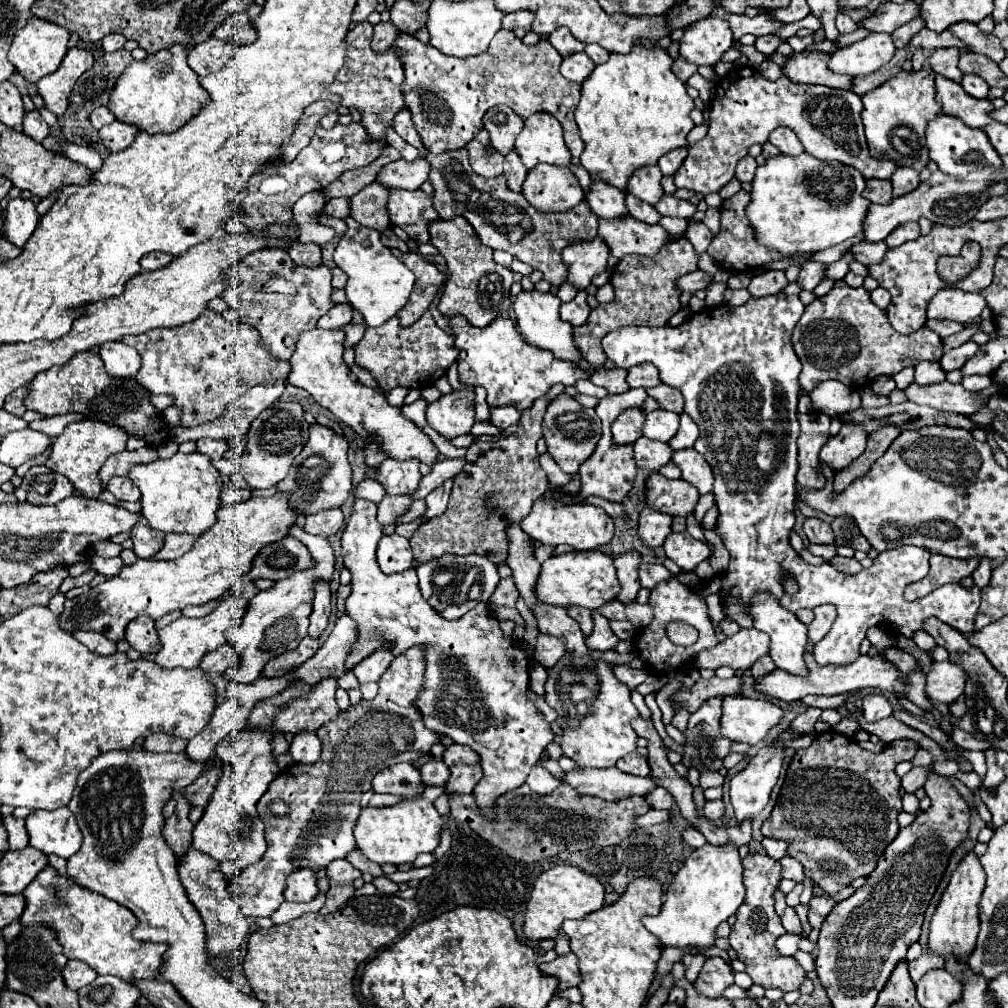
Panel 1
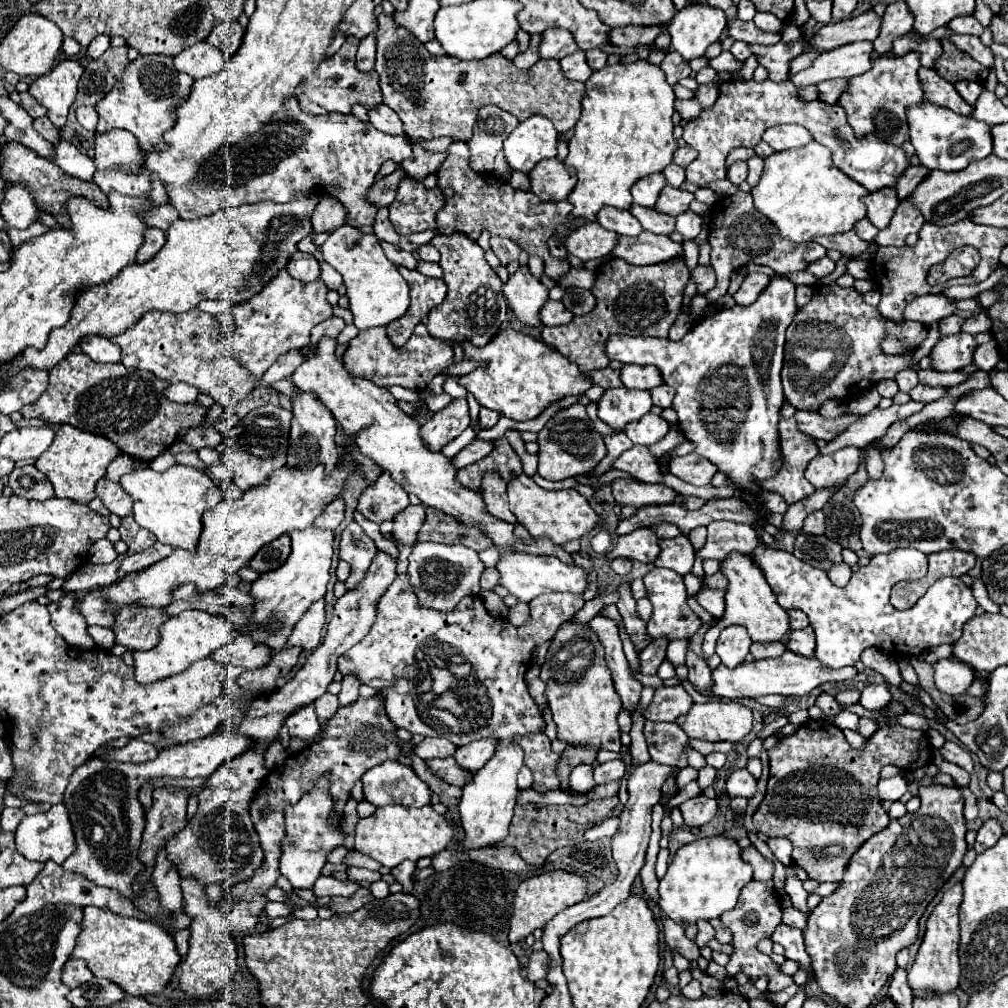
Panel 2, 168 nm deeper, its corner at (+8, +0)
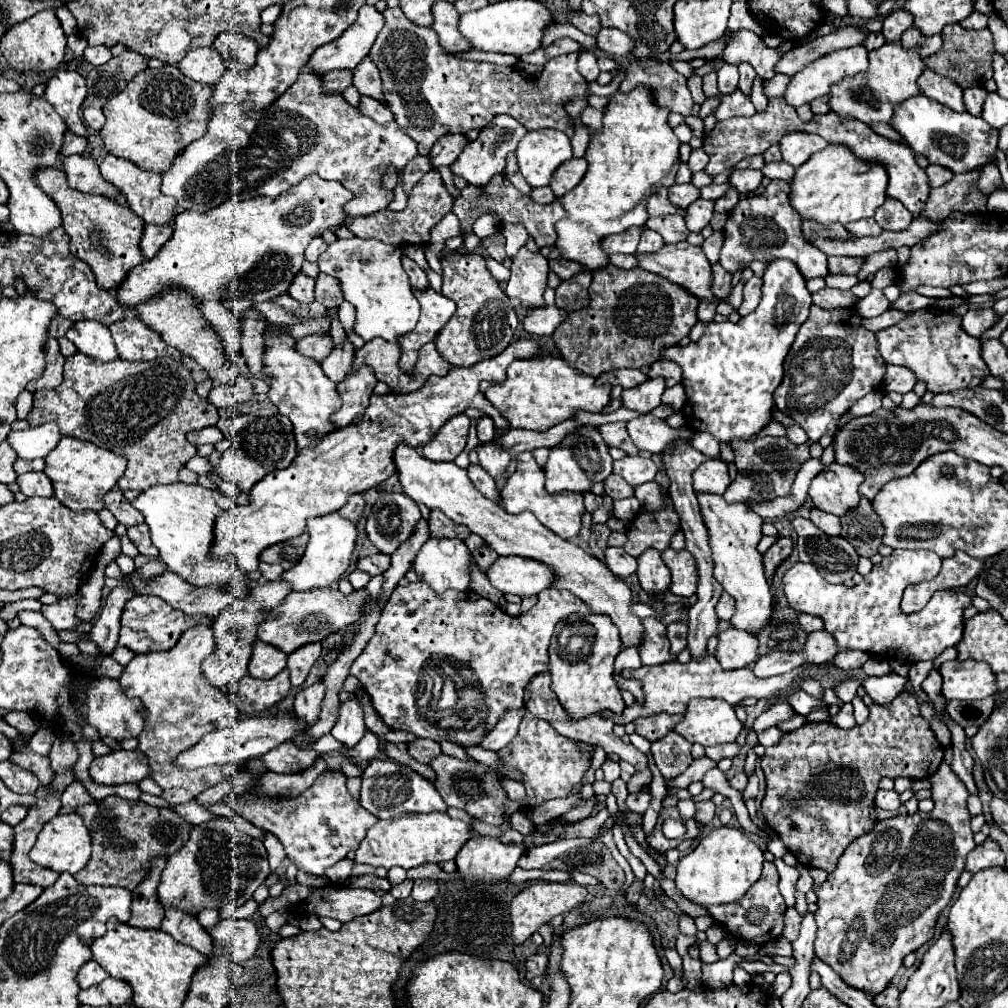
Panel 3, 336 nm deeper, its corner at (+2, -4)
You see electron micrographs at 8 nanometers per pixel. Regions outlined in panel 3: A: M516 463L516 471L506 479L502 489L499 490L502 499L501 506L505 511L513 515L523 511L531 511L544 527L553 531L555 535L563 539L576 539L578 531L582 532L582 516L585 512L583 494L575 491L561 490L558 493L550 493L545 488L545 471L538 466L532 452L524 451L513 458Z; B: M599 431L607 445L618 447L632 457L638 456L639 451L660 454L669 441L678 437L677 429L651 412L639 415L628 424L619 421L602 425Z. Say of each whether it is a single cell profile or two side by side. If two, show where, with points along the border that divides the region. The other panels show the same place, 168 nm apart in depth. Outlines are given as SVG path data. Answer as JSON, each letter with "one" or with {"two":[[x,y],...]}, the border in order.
{"A":"one","B":{"two":[[626,424],[627,435],[639,450]]}}

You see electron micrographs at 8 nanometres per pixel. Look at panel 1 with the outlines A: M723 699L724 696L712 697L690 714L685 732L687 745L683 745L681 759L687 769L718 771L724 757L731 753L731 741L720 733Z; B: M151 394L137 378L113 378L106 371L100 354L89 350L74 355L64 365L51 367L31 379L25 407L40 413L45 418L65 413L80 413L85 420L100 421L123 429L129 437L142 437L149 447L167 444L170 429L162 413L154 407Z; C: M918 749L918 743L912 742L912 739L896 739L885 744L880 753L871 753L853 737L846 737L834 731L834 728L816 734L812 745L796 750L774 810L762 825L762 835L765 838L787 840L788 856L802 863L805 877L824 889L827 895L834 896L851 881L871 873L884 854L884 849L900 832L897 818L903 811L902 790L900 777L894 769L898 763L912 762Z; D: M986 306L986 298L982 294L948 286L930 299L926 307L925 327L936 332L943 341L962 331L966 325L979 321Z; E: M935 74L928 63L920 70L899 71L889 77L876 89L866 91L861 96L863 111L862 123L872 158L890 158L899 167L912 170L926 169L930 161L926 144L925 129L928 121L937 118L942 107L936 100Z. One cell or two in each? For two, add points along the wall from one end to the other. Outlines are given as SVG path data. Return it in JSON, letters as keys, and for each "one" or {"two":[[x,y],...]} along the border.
{"A":"one","B":"one","C":"one","D":{"two":[[927,320],[931,318],[948,319],[965,325]]},"E":"one"}

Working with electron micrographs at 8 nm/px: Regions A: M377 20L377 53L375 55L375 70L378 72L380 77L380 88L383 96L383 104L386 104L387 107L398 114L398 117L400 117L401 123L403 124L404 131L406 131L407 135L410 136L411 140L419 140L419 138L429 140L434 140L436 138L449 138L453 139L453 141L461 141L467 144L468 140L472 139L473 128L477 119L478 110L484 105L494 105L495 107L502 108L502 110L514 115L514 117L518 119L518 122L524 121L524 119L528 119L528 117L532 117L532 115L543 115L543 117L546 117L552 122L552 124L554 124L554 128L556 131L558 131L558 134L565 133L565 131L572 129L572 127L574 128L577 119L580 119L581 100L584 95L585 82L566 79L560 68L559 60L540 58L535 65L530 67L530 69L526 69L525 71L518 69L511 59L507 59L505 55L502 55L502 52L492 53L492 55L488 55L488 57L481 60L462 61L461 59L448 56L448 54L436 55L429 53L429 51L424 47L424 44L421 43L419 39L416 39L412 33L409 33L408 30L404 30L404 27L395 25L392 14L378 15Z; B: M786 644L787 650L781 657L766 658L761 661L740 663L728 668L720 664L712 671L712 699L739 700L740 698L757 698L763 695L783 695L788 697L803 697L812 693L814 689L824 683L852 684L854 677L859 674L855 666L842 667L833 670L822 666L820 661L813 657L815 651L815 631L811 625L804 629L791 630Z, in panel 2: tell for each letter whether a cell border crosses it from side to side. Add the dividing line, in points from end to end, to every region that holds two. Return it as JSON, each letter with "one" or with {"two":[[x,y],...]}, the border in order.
{"A":"one","B":{"two":[[787,650],[804,656],[812,656]]}}

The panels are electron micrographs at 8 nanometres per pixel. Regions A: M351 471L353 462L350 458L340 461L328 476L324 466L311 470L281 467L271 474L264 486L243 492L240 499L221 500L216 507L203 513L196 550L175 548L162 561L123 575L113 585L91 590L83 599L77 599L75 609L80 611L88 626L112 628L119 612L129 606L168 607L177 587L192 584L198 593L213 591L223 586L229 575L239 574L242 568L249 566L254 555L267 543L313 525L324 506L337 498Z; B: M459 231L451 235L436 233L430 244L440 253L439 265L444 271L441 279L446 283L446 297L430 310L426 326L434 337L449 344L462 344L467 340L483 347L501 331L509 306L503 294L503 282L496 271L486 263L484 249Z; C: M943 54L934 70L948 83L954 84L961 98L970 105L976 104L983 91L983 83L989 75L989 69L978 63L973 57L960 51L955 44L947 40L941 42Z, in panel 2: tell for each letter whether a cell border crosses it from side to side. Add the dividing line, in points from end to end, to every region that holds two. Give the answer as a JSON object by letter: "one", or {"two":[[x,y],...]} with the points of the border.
{"A":"one","B":"one","C":{"two":[[954,84],[960,79],[974,80],[981,84]]}}

